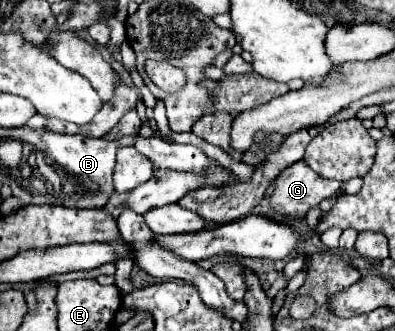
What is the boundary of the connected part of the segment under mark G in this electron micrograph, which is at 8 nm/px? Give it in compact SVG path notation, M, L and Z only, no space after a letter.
M303 159L297 161L295 165L289 165L289 169L283 169L279 179L277 179L277 187L271 195L271 205L281 211L281 213L287 213L291 217L305 217L305 213L313 207L313 205L319 205L321 199L325 197L331 197L331 195L339 195L339 193L359 193L361 191L361 185L363 185L363 179L361 177L355 177L355 179L349 179L345 183L341 181L333 181L333 179L325 179L321 175L317 175Z

